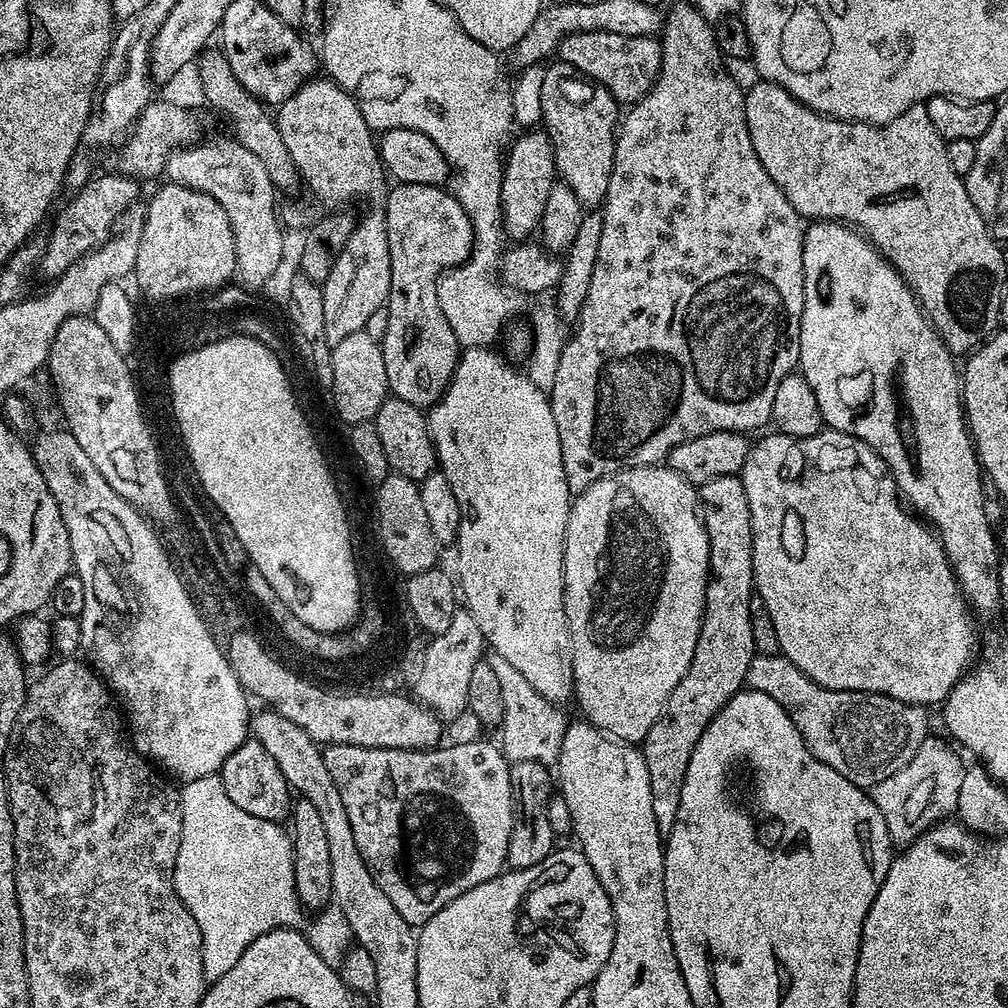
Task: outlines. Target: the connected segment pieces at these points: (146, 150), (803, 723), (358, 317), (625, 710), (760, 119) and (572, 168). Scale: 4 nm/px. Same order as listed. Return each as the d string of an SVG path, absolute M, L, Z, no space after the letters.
M153 99L132 125L128 140L123 141L125 144L116 158L115 169L135 180L159 177L170 153L195 143L199 130L200 122L190 111L168 100Z
M782 654L752 657L746 677L747 687L770 694L798 726L804 743L826 766L838 770L842 778L871 790L882 778L890 778L930 735L928 716L919 704L903 704L879 692L830 692L802 675Z
M376 210L361 219L353 236L346 242L333 262L329 277L323 282L324 333L329 345L350 338L350 334L363 332L370 314L385 307L390 290L390 250L388 231L384 228L384 213Z
M667 466L647 468L623 468L621 472L598 478L585 492L579 493L571 501L564 535L564 613L568 619L568 638L572 653L572 679L574 700L584 711L583 719L601 732L633 746L639 745L650 734L670 701L683 676L688 675L688 667L698 646L700 627L704 621L704 603L708 585L708 563L710 562L710 542L704 529L704 521L698 511L697 489L686 478L679 476Z
M757 79L755 83L744 94L750 142L754 142L758 162L762 162L766 174L774 178L782 194L786 194L790 206L809 221L839 220L863 232L907 282L948 351L975 352L1001 327L999 306L1006 287L1004 252L974 202L970 202L964 177L950 166L946 141L940 129L930 122L927 107L915 104L885 124L858 124L822 116L769 80Z
M555 62L556 64L549 63L544 68L544 77L542 78L542 128L547 132L550 142L552 143L552 156L556 160L556 175L566 186L570 186L570 190L574 190L574 198L578 198L580 205L585 209L592 210L597 206L603 205L604 195L610 186L610 170L614 162L614 150L616 149L616 137L614 133L618 128L618 105L616 99L610 95L605 88L600 87L599 84L585 78L581 73L577 72L574 66L565 64L563 62Z

